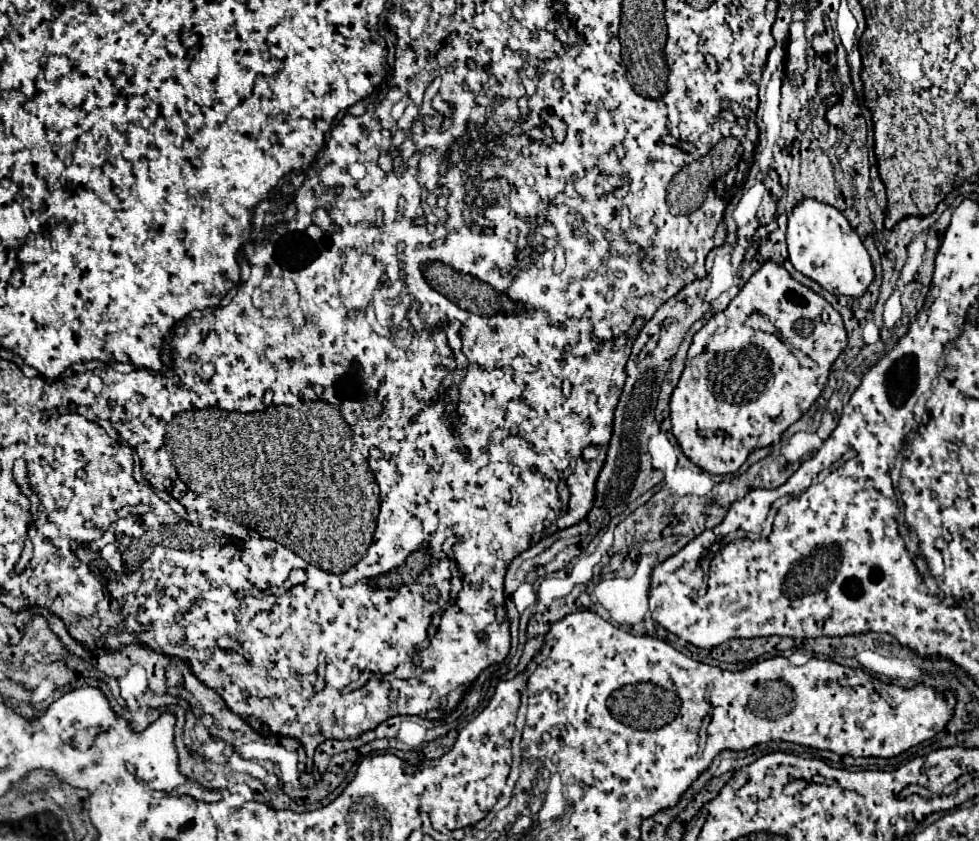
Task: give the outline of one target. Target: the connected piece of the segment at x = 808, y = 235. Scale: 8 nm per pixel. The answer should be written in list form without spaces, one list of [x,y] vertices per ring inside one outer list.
[[[804,198],[802,202],[798,202],[792,216],[788,218],[786,240],[794,268],[810,280],[818,282],[824,290],[858,298],[872,284],[874,268],[870,254],[866,252],[848,220],[834,206],[818,202],[814,198]]]

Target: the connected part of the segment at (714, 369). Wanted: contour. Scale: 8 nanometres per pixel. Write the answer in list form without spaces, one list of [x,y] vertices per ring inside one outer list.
[[[772,260],[764,262],[730,306],[714,314],[694,334],[686,368],[670,396],[672,434],[684,456],[710,474],[730,474],[756,448],[778,444],[788,426],[820,396],[830,366],[844,346],[846,330],[840,314],[814,290],[796,282],[784,266]]]

